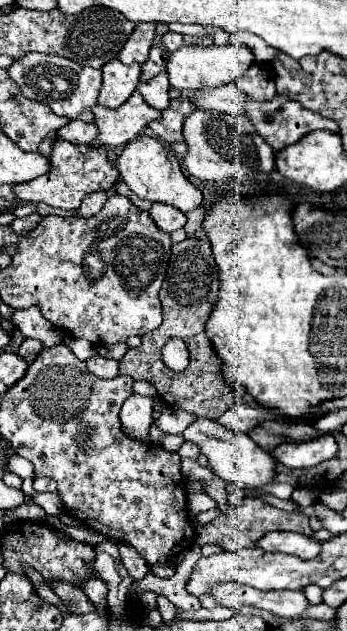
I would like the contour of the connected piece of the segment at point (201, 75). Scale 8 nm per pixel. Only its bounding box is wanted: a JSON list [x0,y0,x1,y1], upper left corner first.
[166,44,254,90]

